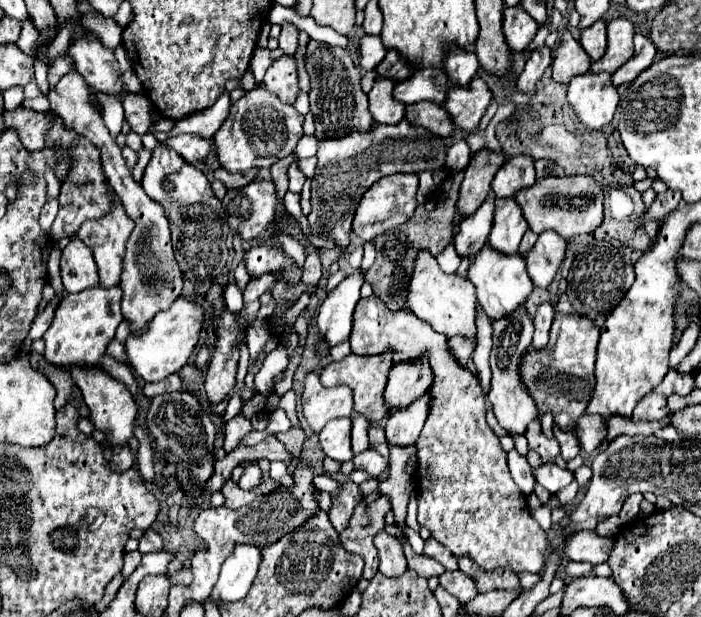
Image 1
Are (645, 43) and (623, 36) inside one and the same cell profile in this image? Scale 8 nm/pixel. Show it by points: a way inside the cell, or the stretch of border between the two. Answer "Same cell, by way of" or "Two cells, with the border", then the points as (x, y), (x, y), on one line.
Two cells, with the border (612, 75), (619, 68), (621, 68), (621, 66), (624, 66), (627, 63), (627, 60), (630, 60), (633, 57), (634, 35), (636, 33)

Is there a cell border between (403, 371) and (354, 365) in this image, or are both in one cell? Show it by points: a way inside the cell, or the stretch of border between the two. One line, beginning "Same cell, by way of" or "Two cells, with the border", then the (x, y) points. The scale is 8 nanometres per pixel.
Two cells, with the border (390, 412), (389, 405), (385, 402), (384, 399), (384, 391), (388, 382), (389, 370), (391, 370), (391, 368), (393, 367), (394, 361)

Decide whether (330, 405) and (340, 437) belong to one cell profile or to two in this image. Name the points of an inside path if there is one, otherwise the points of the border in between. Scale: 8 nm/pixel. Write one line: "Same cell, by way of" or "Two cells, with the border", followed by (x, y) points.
Two cells, with the border (318, 434), (325, 427), (325, 424), (328, 424), (331, 420), (340, 417), (352, 417)

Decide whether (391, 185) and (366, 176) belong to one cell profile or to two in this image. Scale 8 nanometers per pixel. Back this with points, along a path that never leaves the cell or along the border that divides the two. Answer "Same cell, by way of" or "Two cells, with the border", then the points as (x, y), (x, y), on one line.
Two cells, with the border (353, 236), (351, 228), (357, 204), (361, 201), (363, 194), (373, 187), (373, 184), (376, 184), (385, 176), (396, 173), (413, 173), (418, 175)

